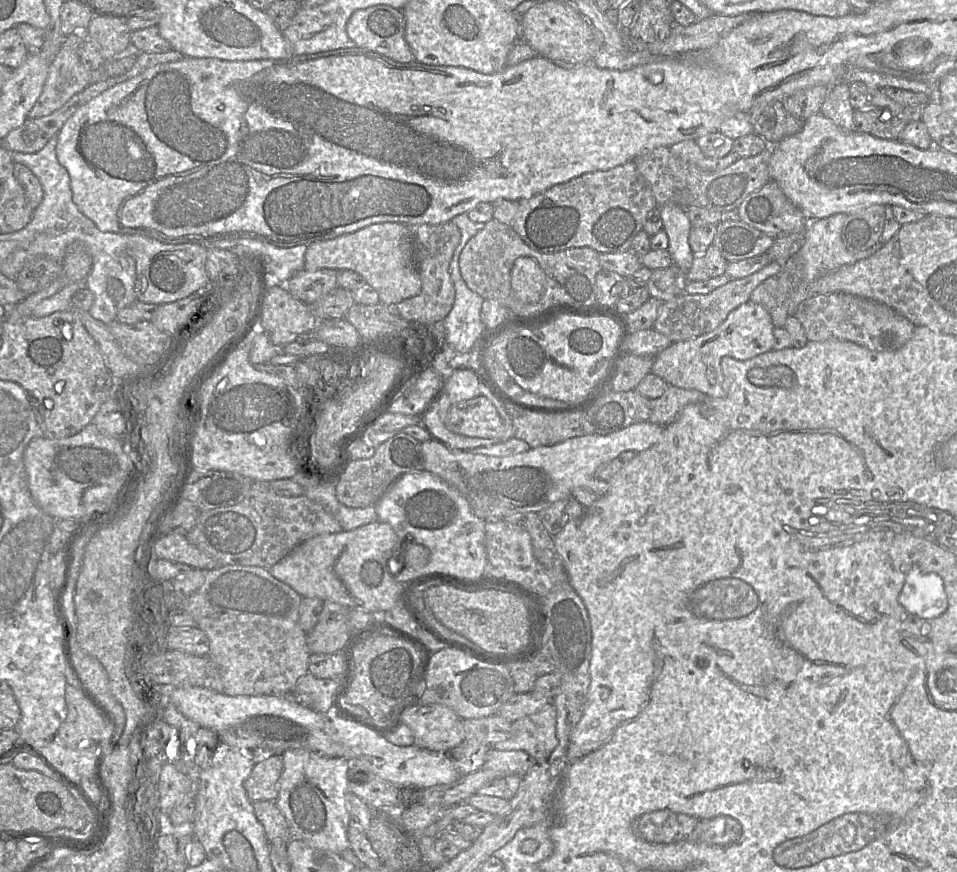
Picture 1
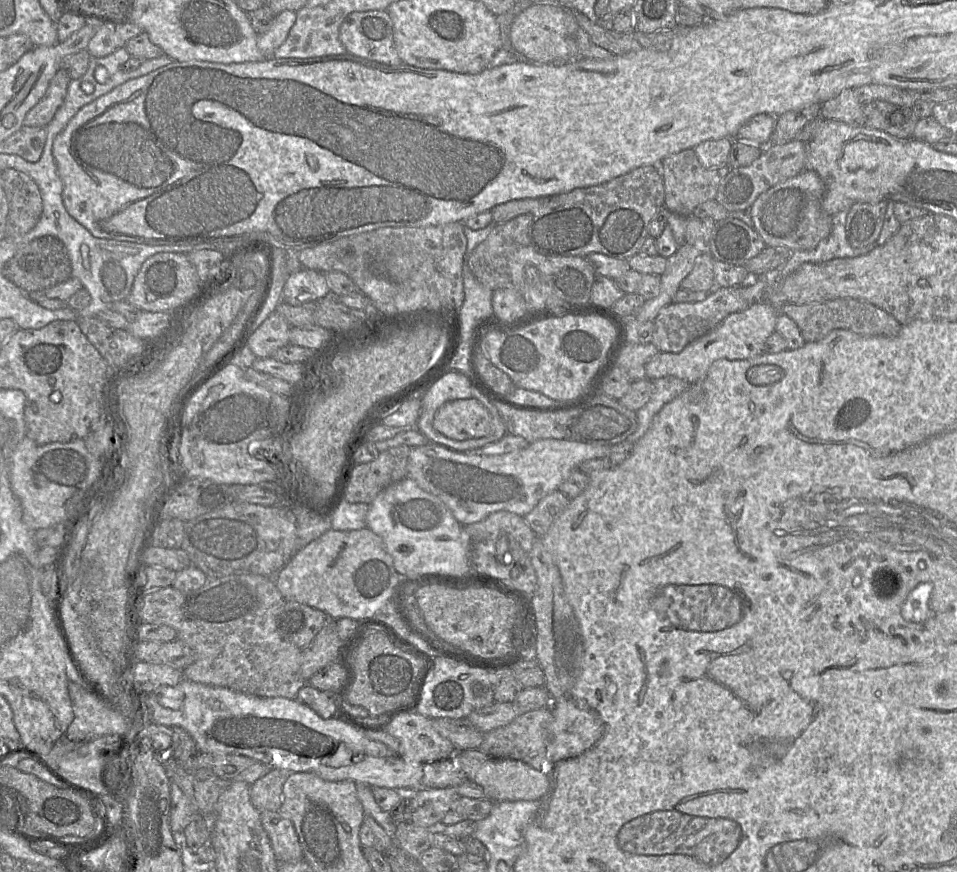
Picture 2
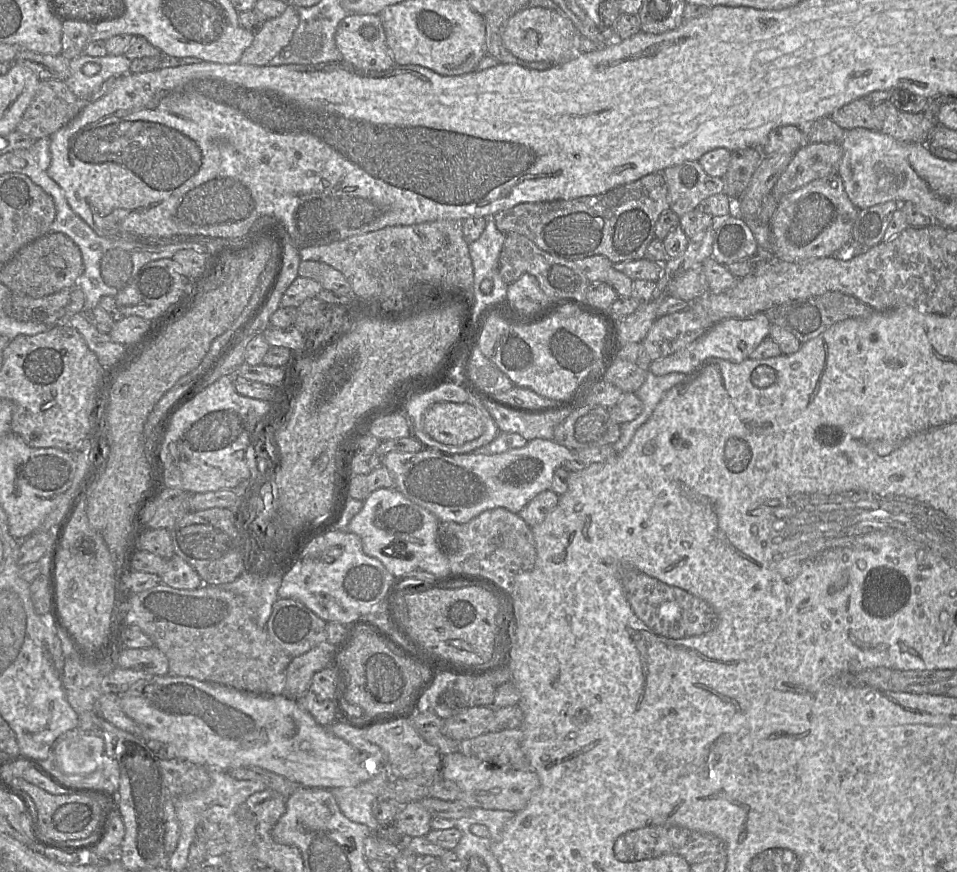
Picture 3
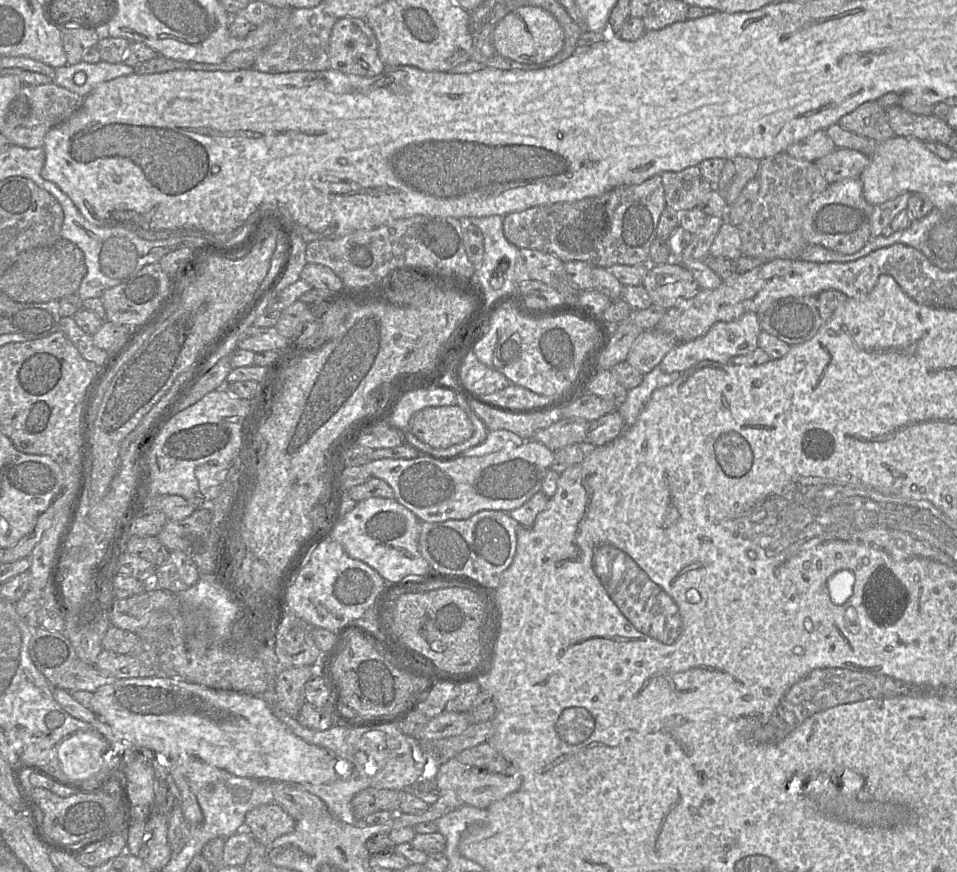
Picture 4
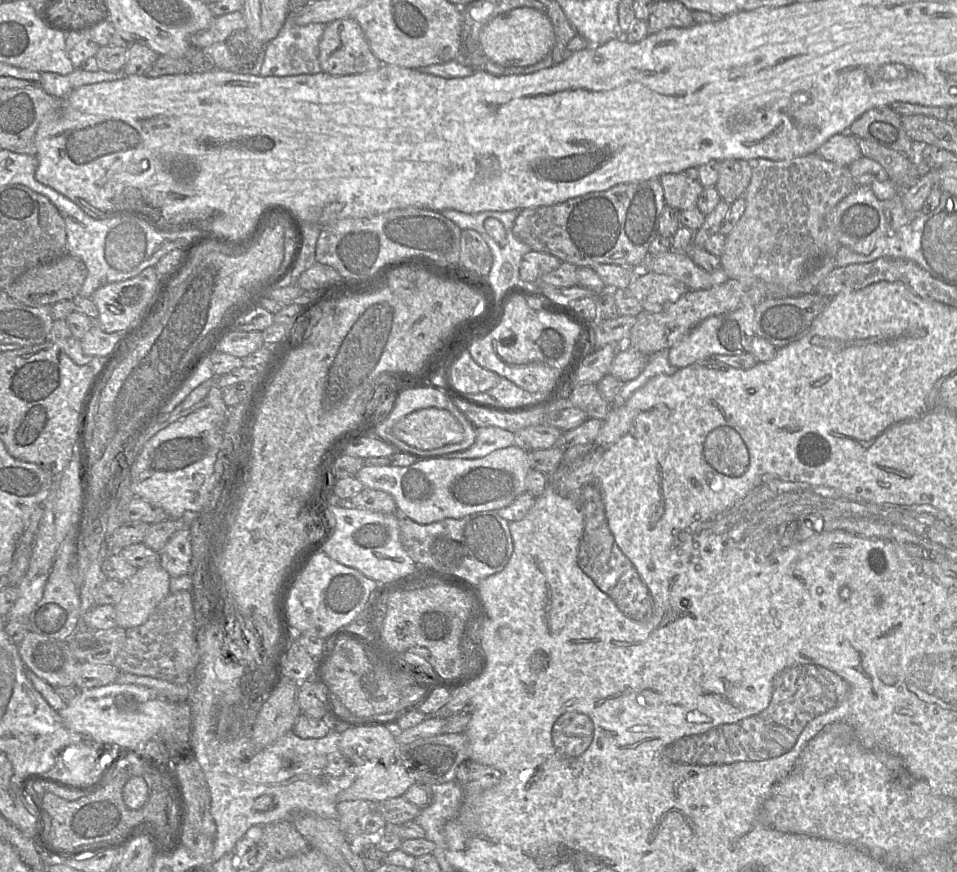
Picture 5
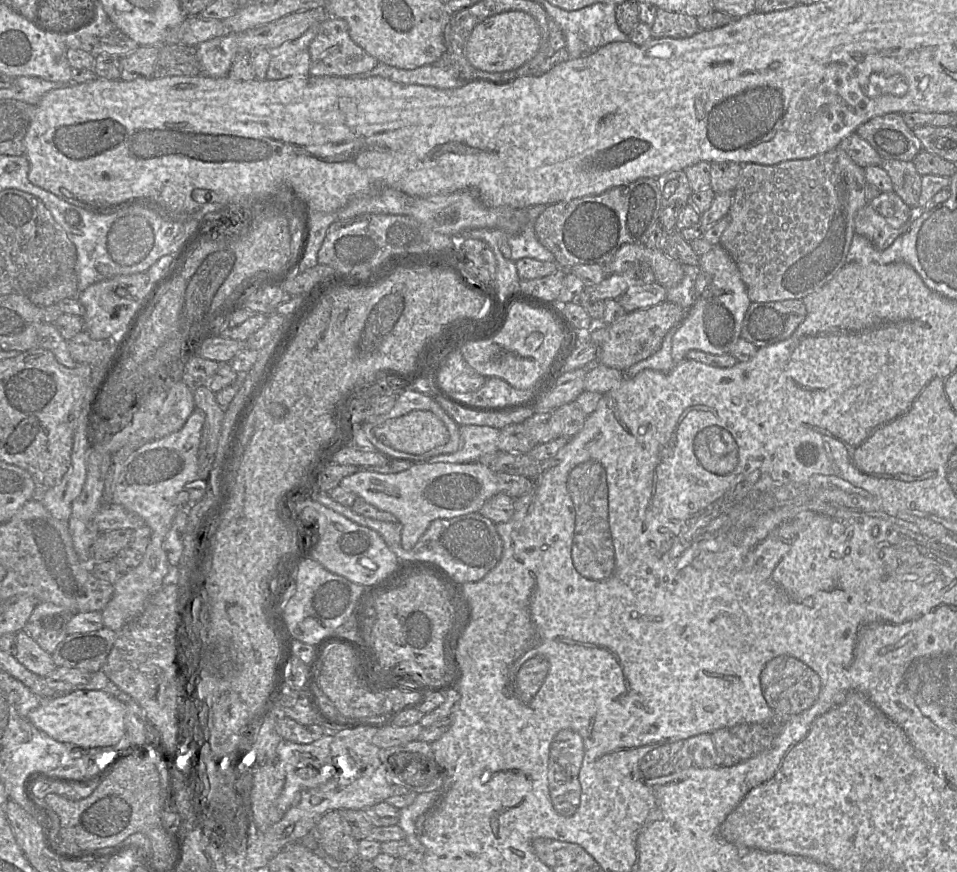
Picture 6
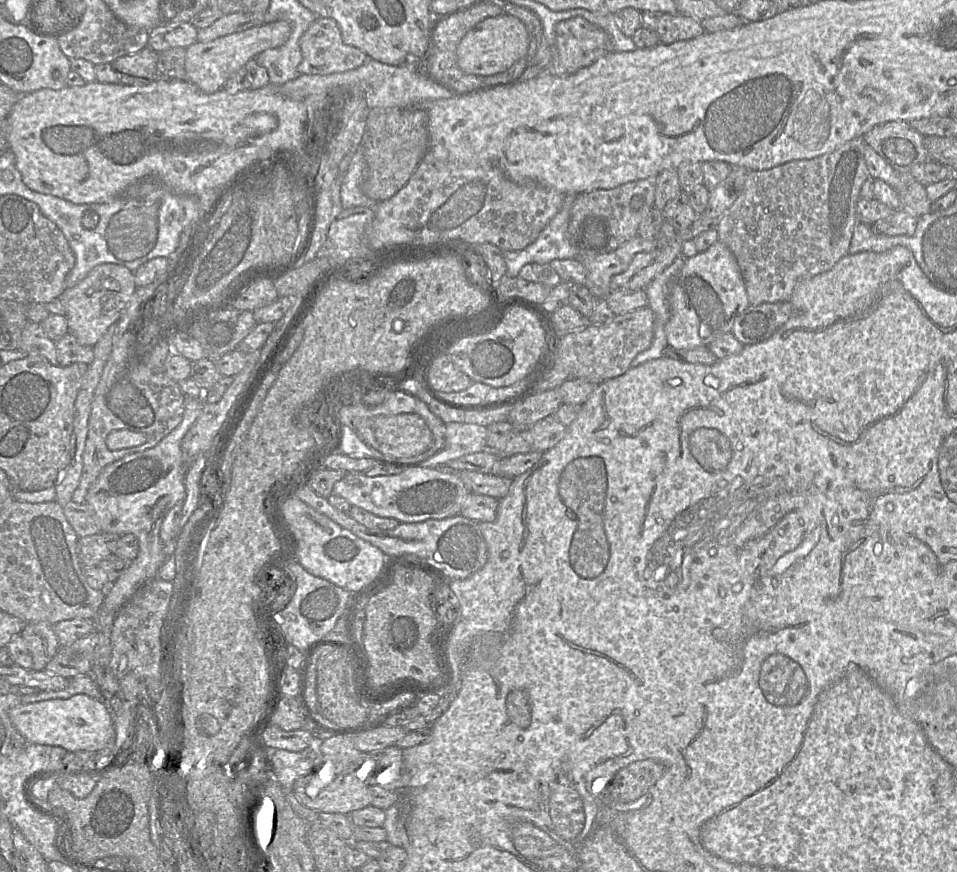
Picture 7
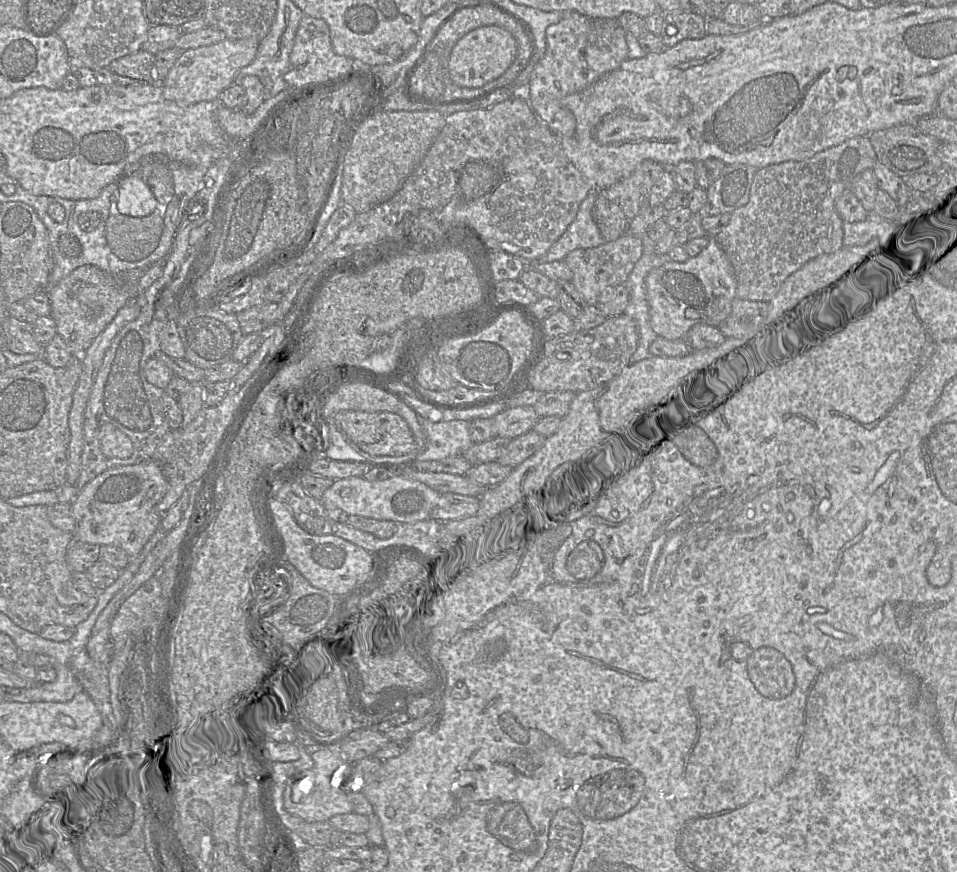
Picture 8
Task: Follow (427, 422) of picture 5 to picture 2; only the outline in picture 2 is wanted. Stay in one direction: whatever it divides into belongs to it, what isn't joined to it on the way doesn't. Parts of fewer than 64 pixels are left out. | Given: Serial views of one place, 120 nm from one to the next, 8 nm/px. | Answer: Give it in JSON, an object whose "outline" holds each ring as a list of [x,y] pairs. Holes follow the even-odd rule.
{"outline":[[[458,399],[437,410],[433,428],[451,440],[478,439],[492,434],[492,418],[478,399]]]}

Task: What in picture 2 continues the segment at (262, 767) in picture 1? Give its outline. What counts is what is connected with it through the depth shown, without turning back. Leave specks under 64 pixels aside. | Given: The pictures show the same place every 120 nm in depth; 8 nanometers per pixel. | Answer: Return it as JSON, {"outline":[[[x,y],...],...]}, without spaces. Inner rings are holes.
{"outline":[[[271,769],[250,785],[252,805],[262,811],[279,811],[282,804],[282,789],[289,775],[287,770]]]}

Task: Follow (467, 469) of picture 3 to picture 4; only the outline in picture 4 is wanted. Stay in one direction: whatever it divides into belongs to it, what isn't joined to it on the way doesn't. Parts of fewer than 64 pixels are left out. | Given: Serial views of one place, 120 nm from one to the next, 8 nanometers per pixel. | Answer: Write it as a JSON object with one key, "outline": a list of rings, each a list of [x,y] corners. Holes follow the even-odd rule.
{"outline":[[[525,440],[518,447],[478,457],[464,457],[440,462],[426,457],[413,459],[384,458],[365,465],[370,477],[384,480],[392,488],[394,499],[410,510],[421,522],[437,523],[464,520],[482,510],[505,513],[521,507],[541,491],[554,452],[535,440]]]}

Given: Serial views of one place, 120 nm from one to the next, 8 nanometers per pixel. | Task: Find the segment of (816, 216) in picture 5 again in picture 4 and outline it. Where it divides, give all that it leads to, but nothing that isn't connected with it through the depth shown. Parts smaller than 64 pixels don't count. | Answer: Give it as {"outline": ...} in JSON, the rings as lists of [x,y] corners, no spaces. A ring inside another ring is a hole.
{"outline":[[[780,153],[760,161],[757,175],[760,190],[744,221],[738,225],[742,255],[765,260],[800,259],[809,246],[803,236],[803,215],[808,204],[821,195],[830,183],[814,162]]]}

